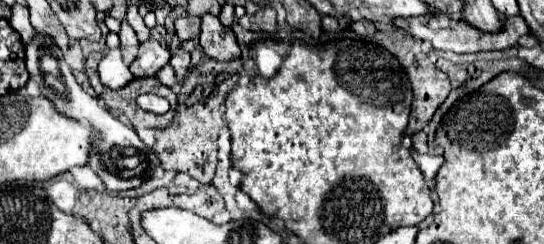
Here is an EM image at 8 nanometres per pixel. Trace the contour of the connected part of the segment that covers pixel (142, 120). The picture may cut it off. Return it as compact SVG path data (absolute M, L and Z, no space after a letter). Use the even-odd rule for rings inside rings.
M93 51L89 57L87 57L87 75L89 75L89 83L93 85L93 89L97 91L97 95L107 103L107 107L111 109L117 109L121 111L133 127L165 127L173 117L175 117L175 111L177 111L177 95L161 85L155 77L143 77L143 79L133 79L131 83L127 83L123 89L119 91L111 91L109 87L105 87L101 81L99 81L99 73L97 73L97 51ZM141 93L155 93L155 95L161 95L165 97L169 103L171 103L171 111L167 115L155 115L155 113L147 113L143 111L135 99L141 95Z

